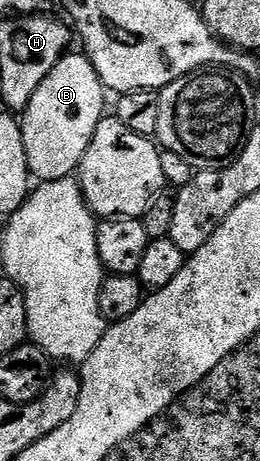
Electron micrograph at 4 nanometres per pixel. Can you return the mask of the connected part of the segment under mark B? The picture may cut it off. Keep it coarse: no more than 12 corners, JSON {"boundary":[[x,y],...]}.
{"boundary":[[69,53],[38,85],[24,133],[33,180],[77,174],[106,88]]}

